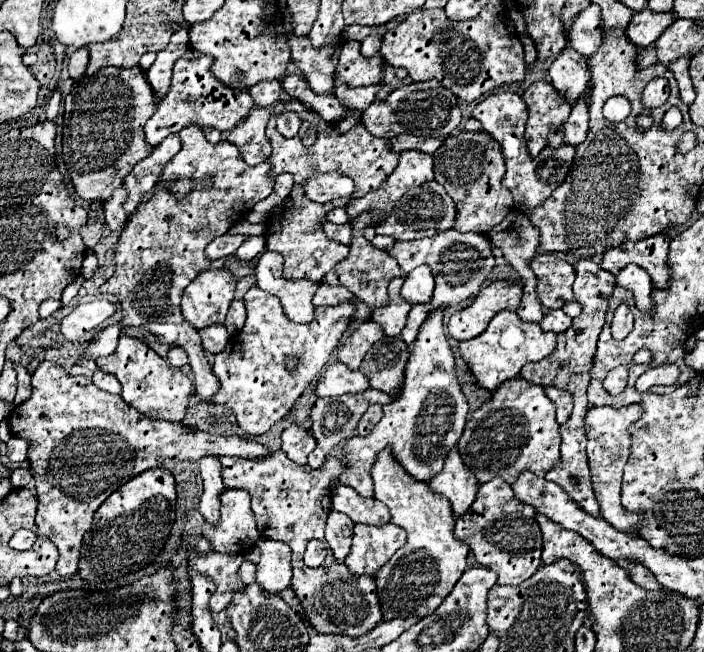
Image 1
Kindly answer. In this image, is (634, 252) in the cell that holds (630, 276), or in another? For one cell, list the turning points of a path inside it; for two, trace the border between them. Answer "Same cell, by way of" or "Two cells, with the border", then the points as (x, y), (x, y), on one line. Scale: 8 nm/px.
Two cells, with the border (615, 276), (617, 272), (621, 271), (621, 268), (627, 267), (629, 264), (637, 265), (648, 272), (653, 283), (653, 289)

